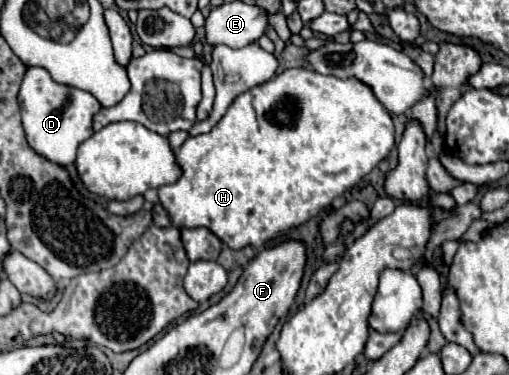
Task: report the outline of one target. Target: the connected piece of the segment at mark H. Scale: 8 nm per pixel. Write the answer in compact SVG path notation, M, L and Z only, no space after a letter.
M286 69L280 75L276 75L274 79L238 95L234 99L234 103L230 105L230 109L226 111L226 115L218 121L218 125L206 133L206 135L198 135L198 137L190 137L184 141L184 145L176 151L176 163L182 169L182 175L176 183L172 185L162 185L158 189L160 195L160 203L162 207L168 211L168 215L172 217L172 223L176 227L206 227L212 233L216 233L216 237L220 237L230 249L242 249L242 247L254 247L260 249L264 247L268 241L278 239L280 235L286 235L290 229L306 223L308 219L316 217L324 207L328 207L338 195L342 195L346 189L354 187L364 175L368 175L394 147L394 123L390 113L386 111L386 107L376 99L374 91L350 77L350 79L338 79L334 75L320 75L320 73L312 73L312 69Z

